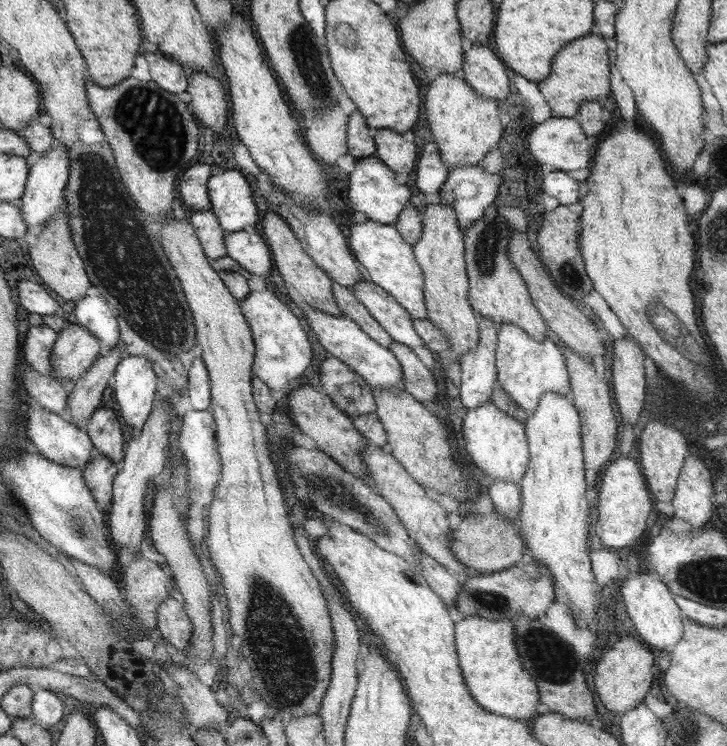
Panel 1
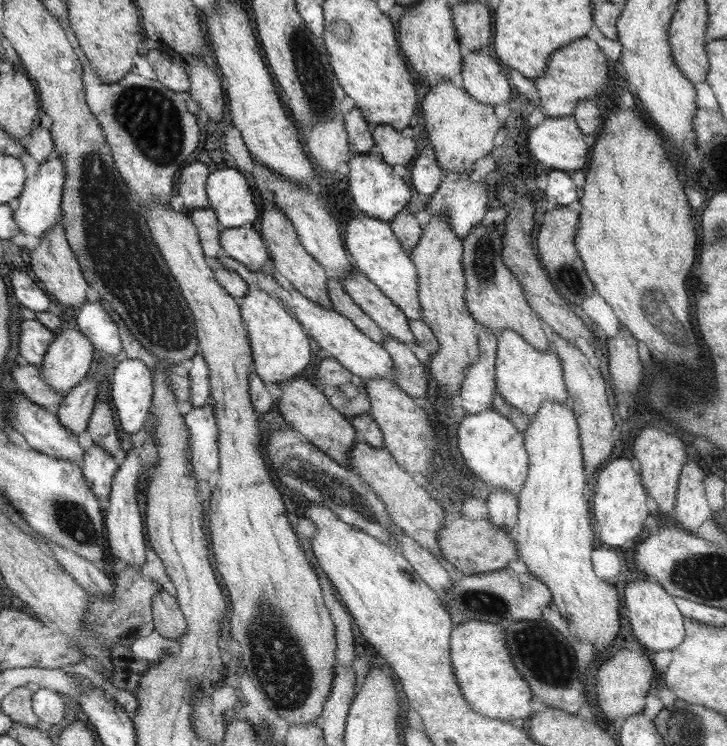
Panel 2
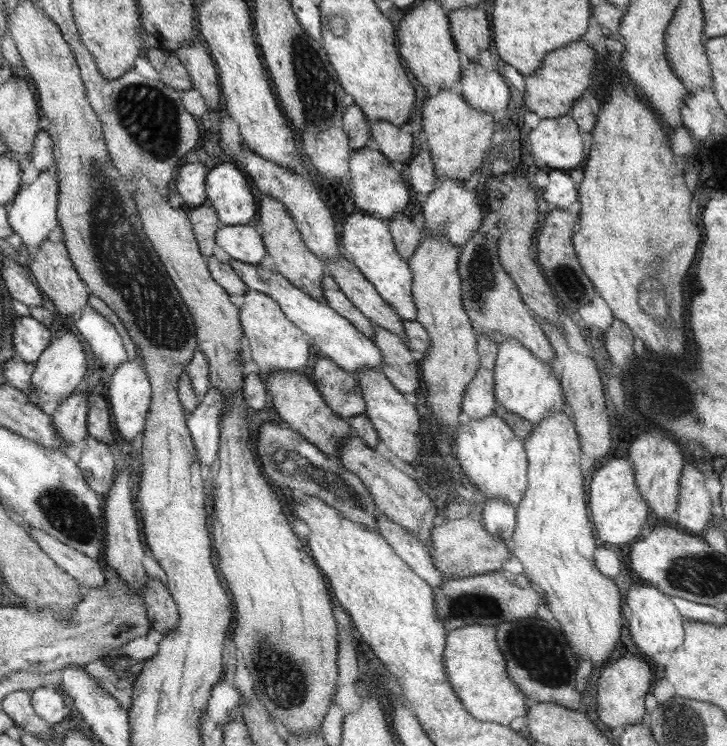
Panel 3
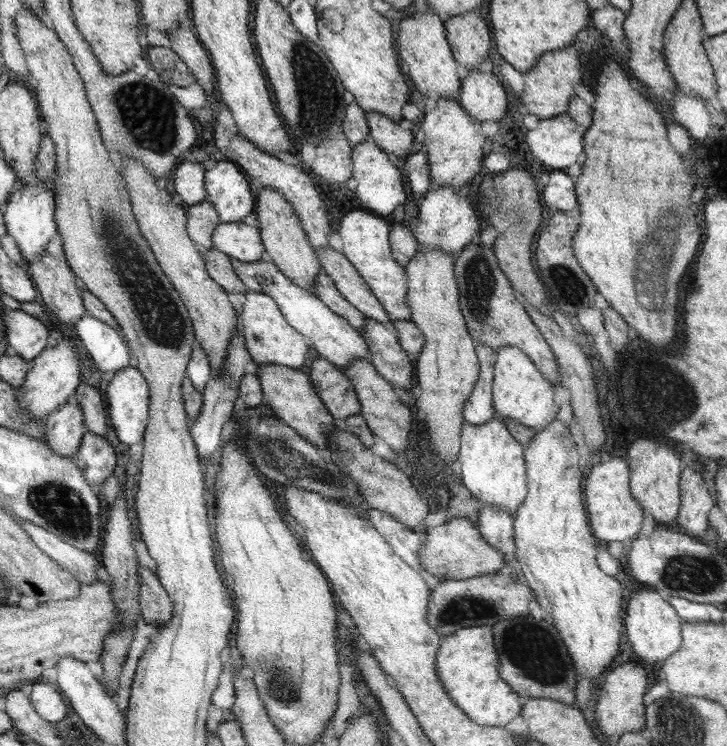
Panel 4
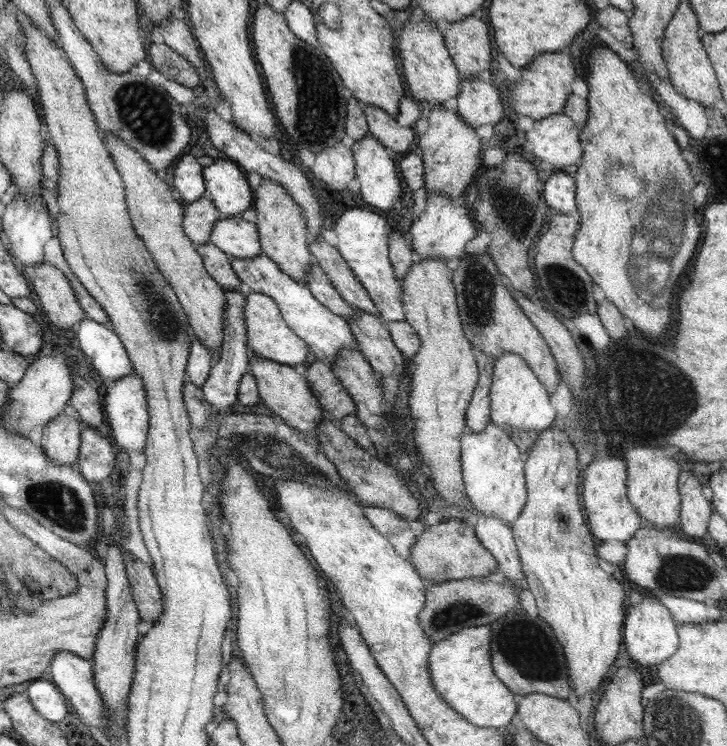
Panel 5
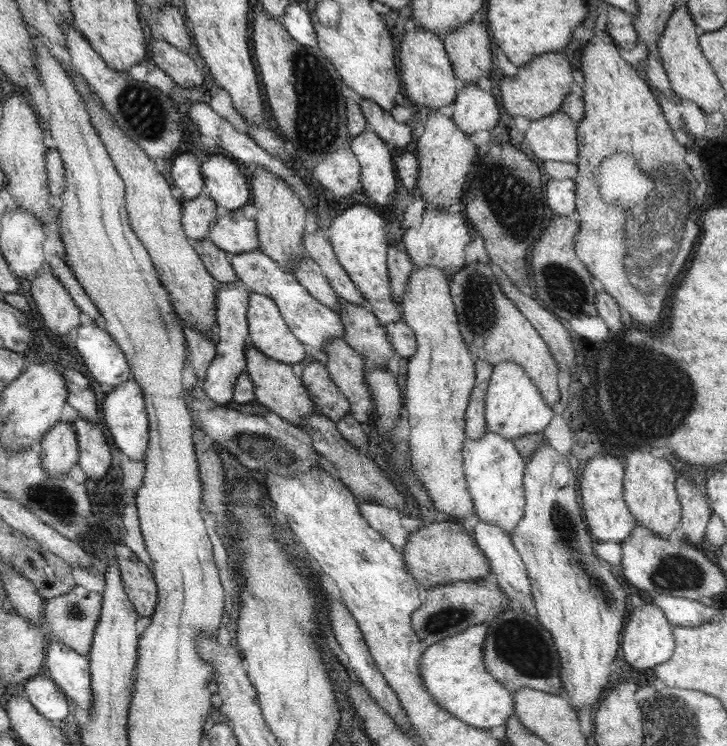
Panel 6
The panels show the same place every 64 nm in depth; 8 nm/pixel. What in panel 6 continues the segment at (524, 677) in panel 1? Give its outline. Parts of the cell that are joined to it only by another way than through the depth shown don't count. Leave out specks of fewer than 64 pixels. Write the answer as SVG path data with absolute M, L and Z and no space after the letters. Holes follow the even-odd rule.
M484 622L469 627L458 635L444 637L441 642L424 650L423 661L420 662L423 686L427 687L435 702L462 722L484 730L506 724L514 714L515 704L513 692L488 672L484 646L489 626L490 623Z

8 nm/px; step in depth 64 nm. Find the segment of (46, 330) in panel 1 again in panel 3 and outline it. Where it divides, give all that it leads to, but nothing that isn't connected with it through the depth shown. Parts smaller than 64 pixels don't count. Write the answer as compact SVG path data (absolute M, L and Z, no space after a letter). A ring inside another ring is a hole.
M15 315L12 320L12 344L18 357L27 363L35 363L50 345L50 329L39 319Z

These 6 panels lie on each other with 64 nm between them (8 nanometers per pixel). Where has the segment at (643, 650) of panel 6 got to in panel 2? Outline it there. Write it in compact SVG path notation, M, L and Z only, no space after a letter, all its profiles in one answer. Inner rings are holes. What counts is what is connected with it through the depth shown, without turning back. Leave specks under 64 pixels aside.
M643 577L636 582L630 582L624 588L624 604L632 625L634 636L637 641L645 646L650 653L662 650L674 650L686 640L686 620L680 614L679 606L674 602L674 595L664 591L664 587L659 582L648 577Z

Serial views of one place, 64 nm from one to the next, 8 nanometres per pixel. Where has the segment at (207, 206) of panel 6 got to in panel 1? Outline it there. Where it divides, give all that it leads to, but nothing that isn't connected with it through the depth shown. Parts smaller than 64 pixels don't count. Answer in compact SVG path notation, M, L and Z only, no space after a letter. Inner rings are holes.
M211 210L194 211L190 216L190 223L195 227L208 260L215 261L227 256L226 231Z

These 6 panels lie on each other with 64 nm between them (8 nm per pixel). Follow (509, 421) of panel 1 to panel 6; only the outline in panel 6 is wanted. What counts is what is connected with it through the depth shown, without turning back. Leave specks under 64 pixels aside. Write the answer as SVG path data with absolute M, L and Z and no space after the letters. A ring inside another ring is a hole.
M489 429L482 438L466 439L463 446L463 470L474 500L475 513L481 521L510 534L516 528L525 513L523 476L527 461L513 441L502 438Z

